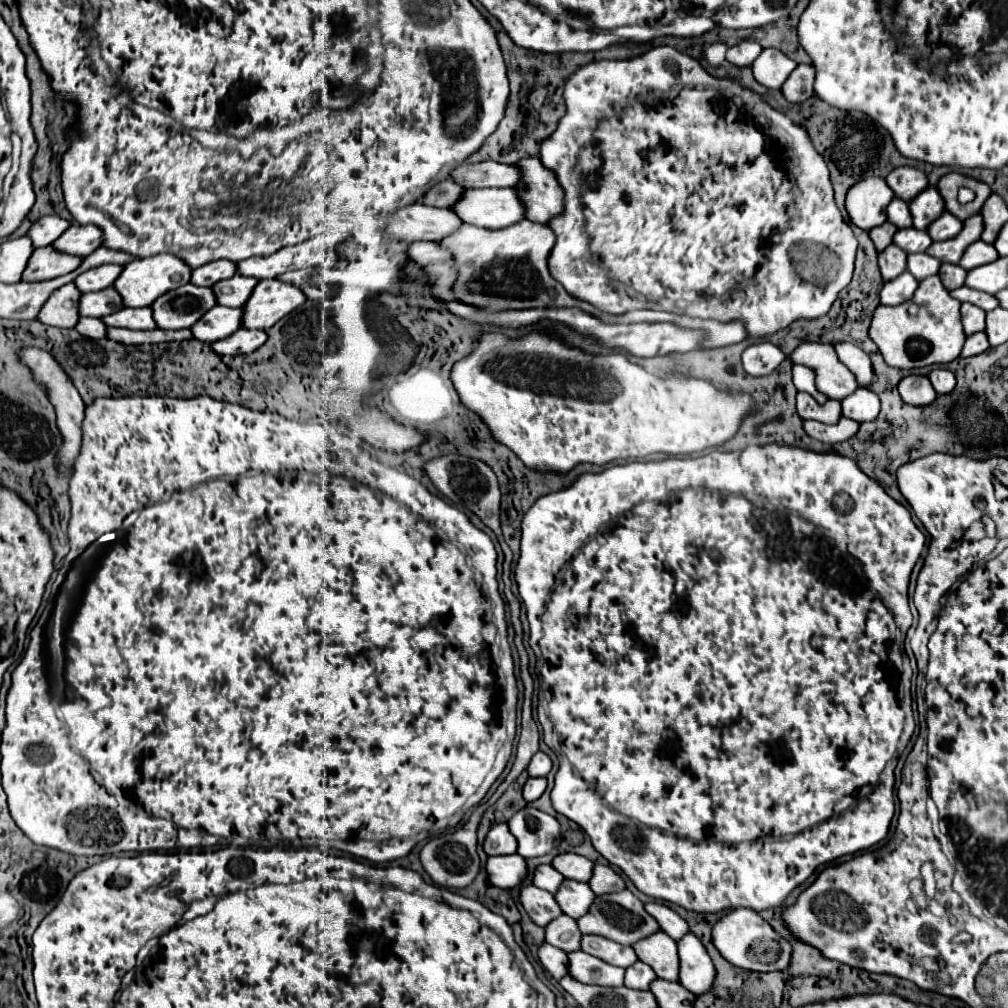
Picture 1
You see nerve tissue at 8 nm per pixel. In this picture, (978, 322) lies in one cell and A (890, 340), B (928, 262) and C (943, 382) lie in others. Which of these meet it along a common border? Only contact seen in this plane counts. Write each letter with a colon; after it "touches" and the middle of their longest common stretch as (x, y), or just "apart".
A: touches (960, 320)
B: apart
C: apart

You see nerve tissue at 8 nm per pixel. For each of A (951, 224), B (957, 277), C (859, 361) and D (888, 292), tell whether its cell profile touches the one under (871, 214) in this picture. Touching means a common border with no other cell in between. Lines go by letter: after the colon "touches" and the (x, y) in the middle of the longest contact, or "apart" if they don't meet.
A: apart
B: apart
C: apart
D: apart

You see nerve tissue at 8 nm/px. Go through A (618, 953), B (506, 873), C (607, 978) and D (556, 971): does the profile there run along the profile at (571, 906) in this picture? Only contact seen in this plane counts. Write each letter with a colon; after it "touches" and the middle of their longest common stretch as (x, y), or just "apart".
A: apart
B: apart
C: apart
D: apart

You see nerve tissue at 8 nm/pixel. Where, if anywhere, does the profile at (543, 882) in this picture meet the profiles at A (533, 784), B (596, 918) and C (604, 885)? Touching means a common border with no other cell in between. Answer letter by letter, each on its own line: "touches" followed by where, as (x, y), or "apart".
A: apart
B: apart
C: apart

